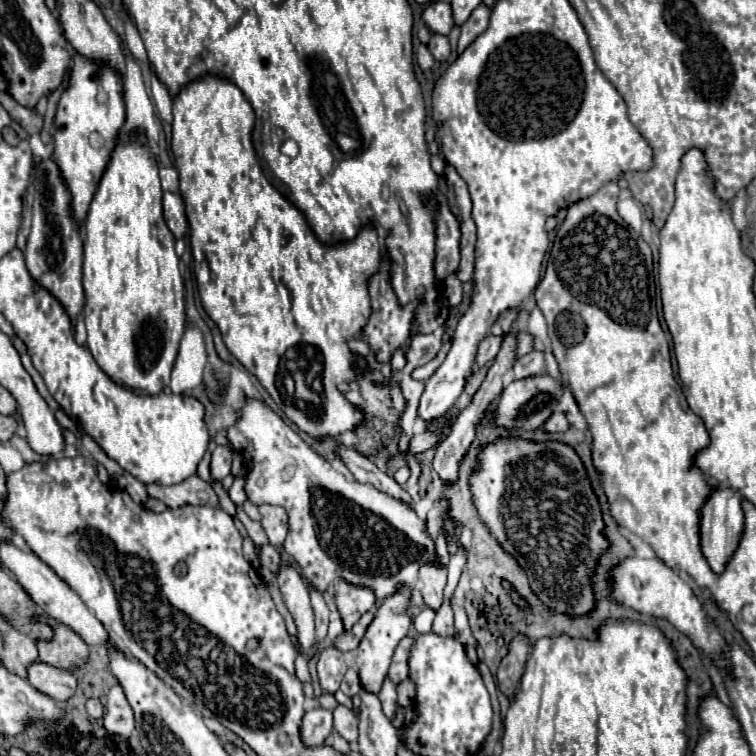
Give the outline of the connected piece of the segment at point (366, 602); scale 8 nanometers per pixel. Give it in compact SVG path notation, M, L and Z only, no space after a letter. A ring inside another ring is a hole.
M348 582L334 584L334 598L344 630L350 630L360 620L360 616L374 606L374 594L370 590L348 586Z

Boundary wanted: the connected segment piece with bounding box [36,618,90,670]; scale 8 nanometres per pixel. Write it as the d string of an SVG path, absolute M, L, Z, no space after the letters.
M42 618L42 622L48 622L54 628L52 642L36 642L42 662L60 666L64 670L86 662L90 648L84 646L84 640L78 634L72 634L72 630L68 630L64 624L56 624L50 618Z

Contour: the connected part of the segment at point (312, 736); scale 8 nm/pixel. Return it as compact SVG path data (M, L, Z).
M322 706L308 710L304 714L300 732L302 732L304 742L308 742L308 746L324 744L326 736L332 732L332 712L322 708Z

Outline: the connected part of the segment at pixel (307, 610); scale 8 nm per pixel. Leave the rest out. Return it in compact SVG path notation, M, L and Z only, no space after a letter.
M284 566L278 572L278 584L284 604L296 622L300 646L304 650L312 650L316 644L316 634L314 634L314 612L308 596L308 586L292 566Z

